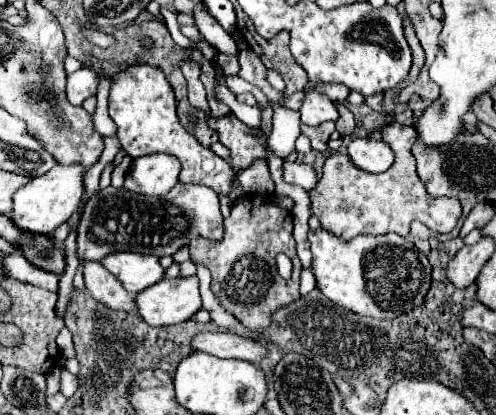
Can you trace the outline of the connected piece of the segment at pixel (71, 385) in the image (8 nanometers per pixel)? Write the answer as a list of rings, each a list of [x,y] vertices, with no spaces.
[[[63,369],[61,371],[61,393],[65,397],[71,397],[75,391],[77,391],[77,377],[73,373],[69,373],[69,371]]]

